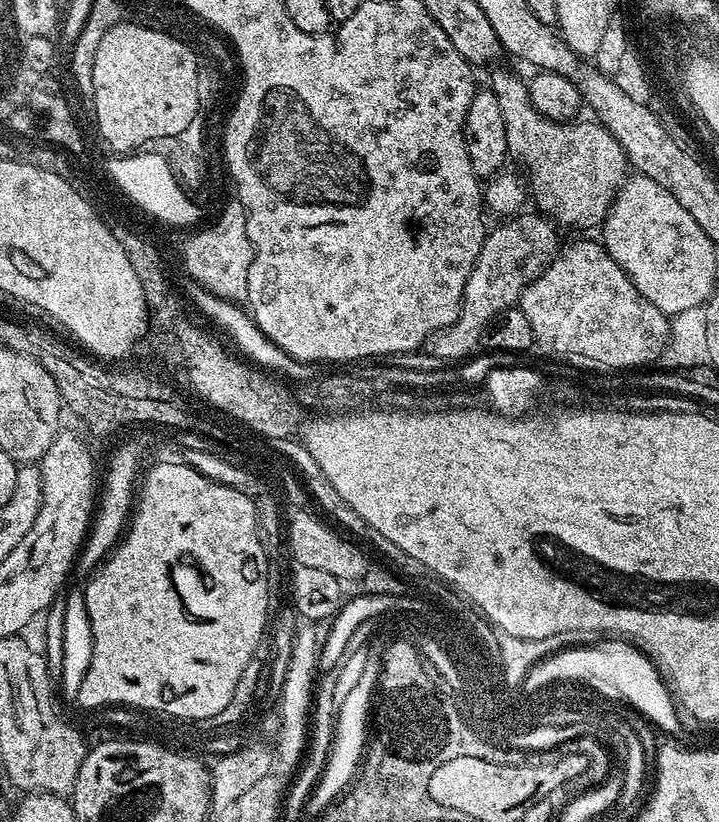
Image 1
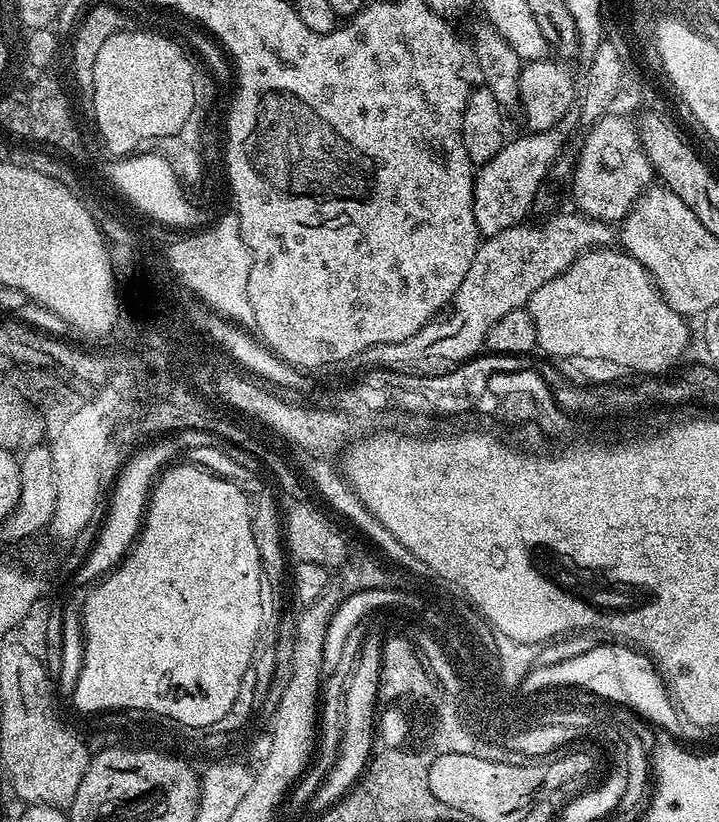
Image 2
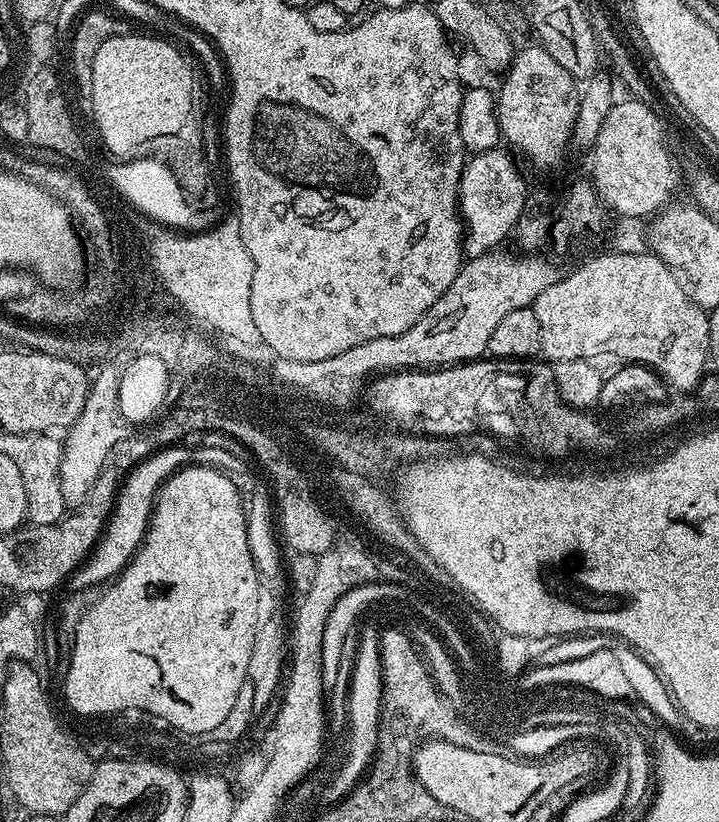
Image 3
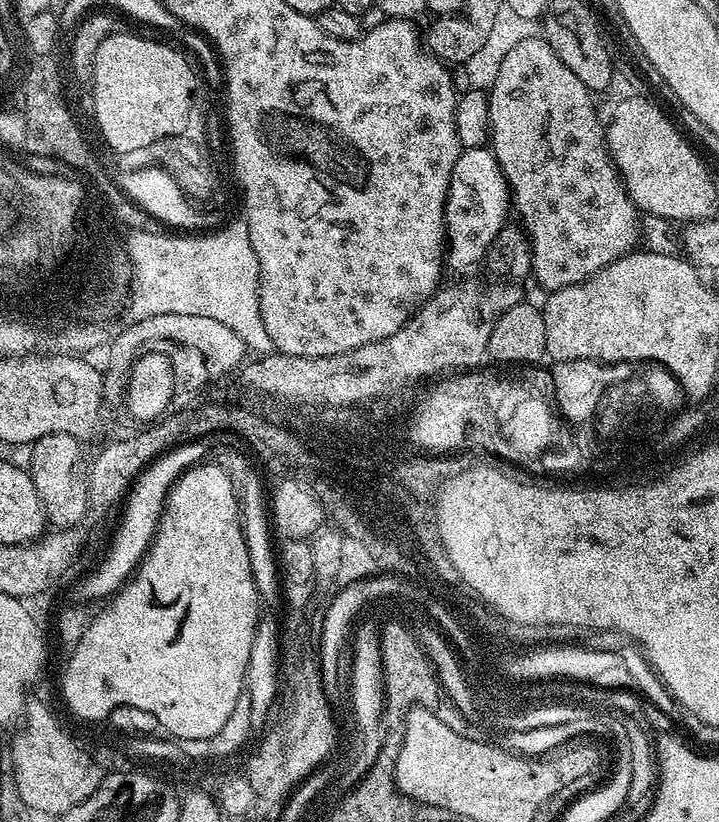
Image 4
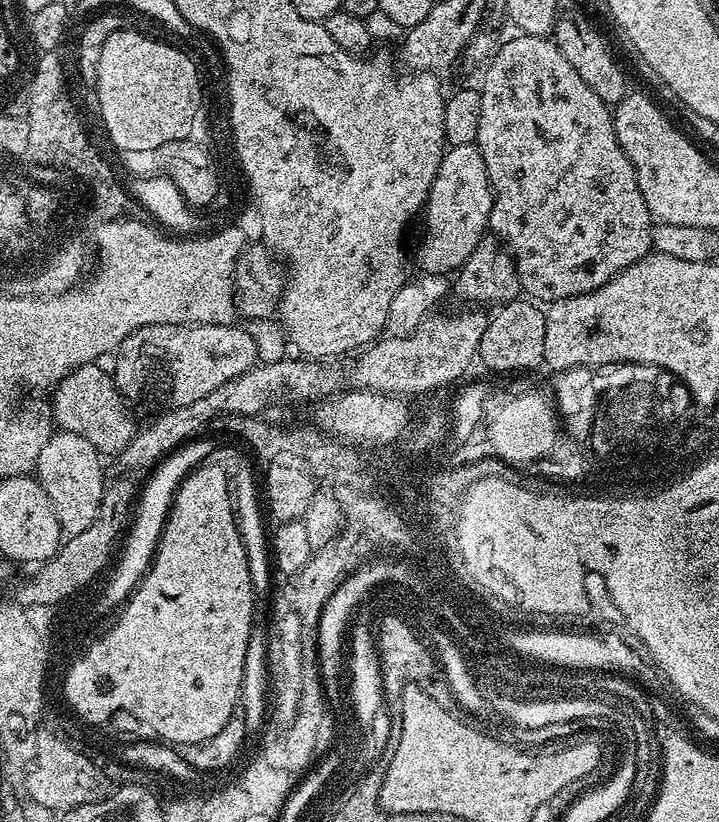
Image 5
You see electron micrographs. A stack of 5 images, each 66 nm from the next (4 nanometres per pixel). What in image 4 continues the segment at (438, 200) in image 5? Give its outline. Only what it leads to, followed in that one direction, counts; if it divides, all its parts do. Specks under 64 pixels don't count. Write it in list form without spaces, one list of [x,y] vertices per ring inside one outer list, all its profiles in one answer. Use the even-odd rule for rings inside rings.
[[[486,146],[463,149],[451,170],[447,204],[444,207],[446,260],[449,267],[464,270],[476,264],[478,266],[498,231],[507,224],[511,208],[509,184],[492,150]]]

